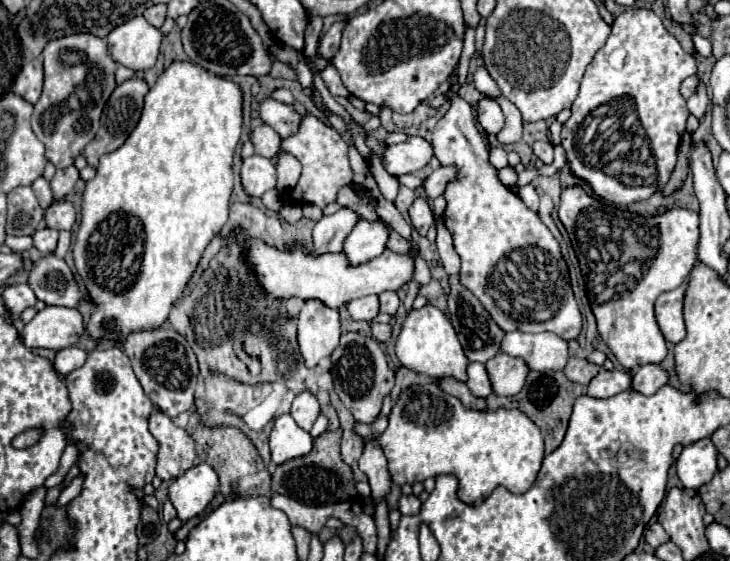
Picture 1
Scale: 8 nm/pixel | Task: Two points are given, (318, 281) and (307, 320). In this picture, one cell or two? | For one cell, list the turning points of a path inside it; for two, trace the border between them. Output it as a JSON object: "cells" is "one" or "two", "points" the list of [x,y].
{"cells":"two","points":[[305,302],[309,301],[310,299],[319,299],[322,303],[325,303],[325,306],[338,310]]}

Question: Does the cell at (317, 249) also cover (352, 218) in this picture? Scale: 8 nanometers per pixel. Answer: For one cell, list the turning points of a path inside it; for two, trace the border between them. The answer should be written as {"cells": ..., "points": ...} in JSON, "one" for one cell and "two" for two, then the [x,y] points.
{"cells":"one","points":[[330,230]]}

